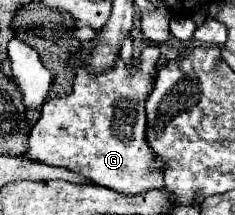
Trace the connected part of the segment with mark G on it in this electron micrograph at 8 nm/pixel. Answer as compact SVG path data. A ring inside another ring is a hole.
M149 45L141 51L137 65L133 65L131 71L125 69L121 59L115 61L115 67L111 69L111 73L103 73L103 75L91 75L85 69L77 69L75 83L73 83L75 89L71 91L71 95L61 99L49 99L41 107L41 117L29 133L29 149L25 151L25 157L35 163L65 167L69 171L81 173L83 177L91 179L97 185L103 185L107 189L127 193L127 195L145 193L149 189L161 189L163 177L159 169L163 165L159 165L161 161L153 155L153 151L145 141L145 125L147 125L145 101L153 87L153 67L157 59L159 59L159 47Z

